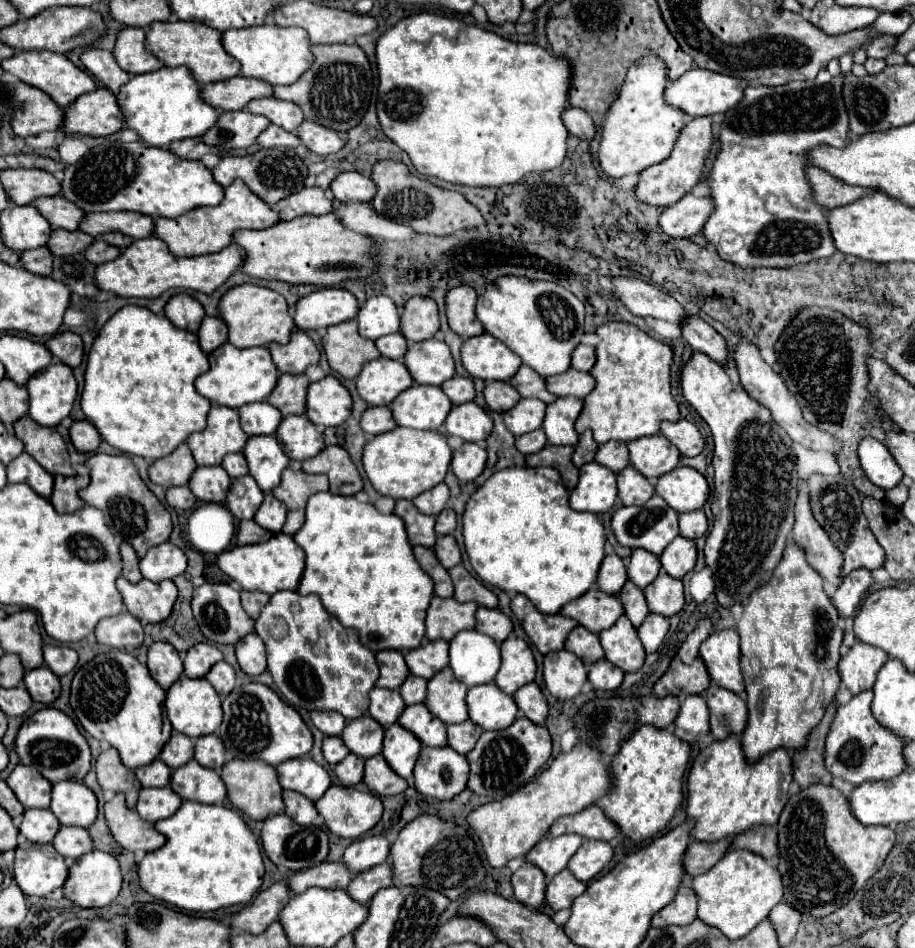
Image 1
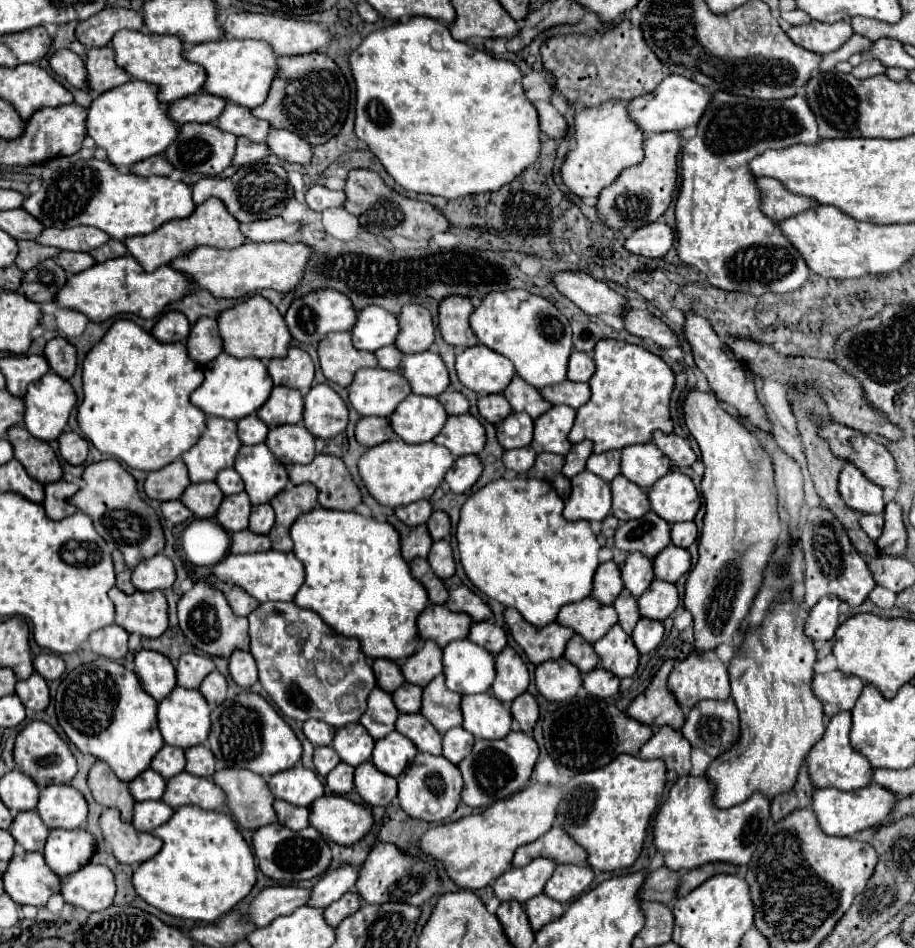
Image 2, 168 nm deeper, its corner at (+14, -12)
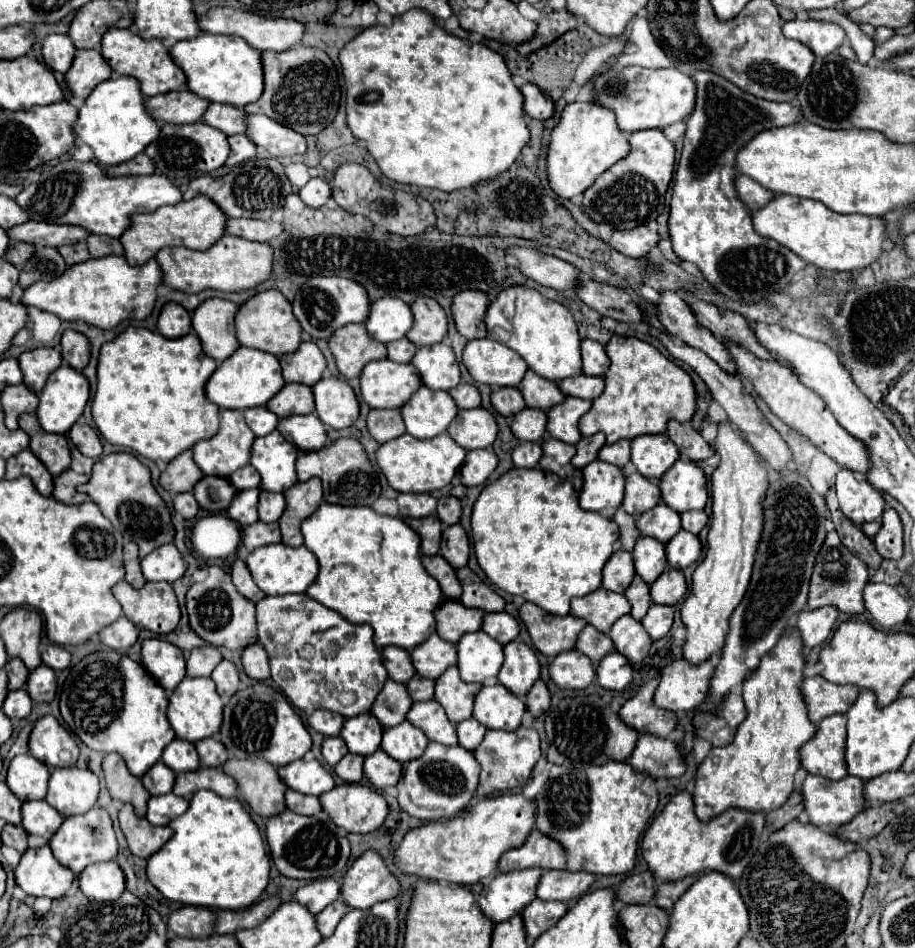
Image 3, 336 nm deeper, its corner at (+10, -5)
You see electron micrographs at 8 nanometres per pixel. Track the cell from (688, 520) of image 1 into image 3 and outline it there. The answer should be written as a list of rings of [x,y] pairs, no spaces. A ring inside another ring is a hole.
[[[686,511],[682,513],[682,529],[690,531],[690,533],[700,533],[702,527],[706,525],[708,515],[704,511]]]

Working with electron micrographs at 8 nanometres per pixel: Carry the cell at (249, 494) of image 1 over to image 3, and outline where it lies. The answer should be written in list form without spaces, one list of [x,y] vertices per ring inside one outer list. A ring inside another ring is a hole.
[[[258,489],[238,491],[228,509],[230,519],[240,523],[242,527],[256,523],[258,521],[258,493],[260,493]]]

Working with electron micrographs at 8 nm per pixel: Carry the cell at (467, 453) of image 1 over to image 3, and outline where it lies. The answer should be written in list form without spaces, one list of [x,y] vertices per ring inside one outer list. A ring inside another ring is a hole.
[[[492,449],[470,451],[466,455],[466,461],[464,461],[462,469],[460,469],[462,485],[466,485],[466,487],[482,485],[492,475],[496,465],[498,465],[498,457]]]

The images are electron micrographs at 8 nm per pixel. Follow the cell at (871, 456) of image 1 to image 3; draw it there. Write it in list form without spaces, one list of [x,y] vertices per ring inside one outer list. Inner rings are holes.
[[[840,469],[836,475],[836,497],[840,511],[856,527],[878,521],[886,509],[882,495],[868,481],[858,481],[848,469]]]

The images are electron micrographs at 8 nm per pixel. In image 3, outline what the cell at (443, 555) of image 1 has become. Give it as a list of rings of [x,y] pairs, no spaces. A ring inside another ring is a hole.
[[[450,525],[448,529],[444,529],[440,555],[454,569],[460,569],[460,567],[464,567],[468,563],[468,557],[470,557],[470,541],[468,541],[468,535],[462,529],[462,525]]]

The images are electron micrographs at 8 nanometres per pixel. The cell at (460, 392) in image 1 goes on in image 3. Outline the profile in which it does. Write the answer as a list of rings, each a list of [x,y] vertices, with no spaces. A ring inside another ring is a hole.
[[[460,383],[458,387],[450,389],[450,395],[454,397],[454,401],[458,403],[460,409],[474,409],[482,403],[478,389],[474,385],[468,385],[468,383]]]

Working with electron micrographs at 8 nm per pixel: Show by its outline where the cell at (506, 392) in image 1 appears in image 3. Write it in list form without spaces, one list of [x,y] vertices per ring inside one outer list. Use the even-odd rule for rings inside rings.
[[[498,387],[492,391],[492,407],[504,417],[512,417],[514,413],[520,413],[526,405],[522,393],[516,387]]]

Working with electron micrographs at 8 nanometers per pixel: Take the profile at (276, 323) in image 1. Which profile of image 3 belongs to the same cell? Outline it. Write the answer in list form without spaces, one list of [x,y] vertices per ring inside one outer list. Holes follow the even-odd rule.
[[[278,289],[260,291],[252,299],[248,299],[244,305],[240,305],[240,311],[236,315],[236,333],[238,333],[240,345],[266,351],[276,357],[294,353],[298,345],[302,343],[302,337],[300,337],[302,327],[298,325],[298,319],[292,313],[290,301]]]

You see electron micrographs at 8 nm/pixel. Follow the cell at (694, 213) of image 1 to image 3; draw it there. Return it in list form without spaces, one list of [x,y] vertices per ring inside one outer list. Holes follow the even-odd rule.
[[[644,225],[628,229],[628,231],[614,231],[612,237],[608,239],[608,245],[612,249],[634,259],[644,257],[656,243],[658,243],[658,235]]]

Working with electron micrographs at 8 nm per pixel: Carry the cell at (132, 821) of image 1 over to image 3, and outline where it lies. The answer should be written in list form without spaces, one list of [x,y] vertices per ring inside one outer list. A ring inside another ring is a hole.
[[[126,803],[120,809],[118,821],[120,821],[120,829],[126,835],[130,851],[142,859],[148,859],[174,835],[170,827],[154,827],[146,819],[136,817],[130,803]]]

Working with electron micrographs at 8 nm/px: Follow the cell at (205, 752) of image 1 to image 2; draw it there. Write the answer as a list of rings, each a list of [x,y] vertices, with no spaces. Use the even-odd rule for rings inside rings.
[[[206,746],[186,750],[186,772],[202,778],[210,778],[214,774],[214,754]]]

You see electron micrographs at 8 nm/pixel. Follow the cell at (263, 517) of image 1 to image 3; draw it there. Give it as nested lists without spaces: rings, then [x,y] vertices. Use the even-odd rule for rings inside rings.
[[[260,491],[260,505],[258,513],[264,523],[274,523],[282,517],[286,509],[286,499],[282,493],[270,493],[270,491]]]

